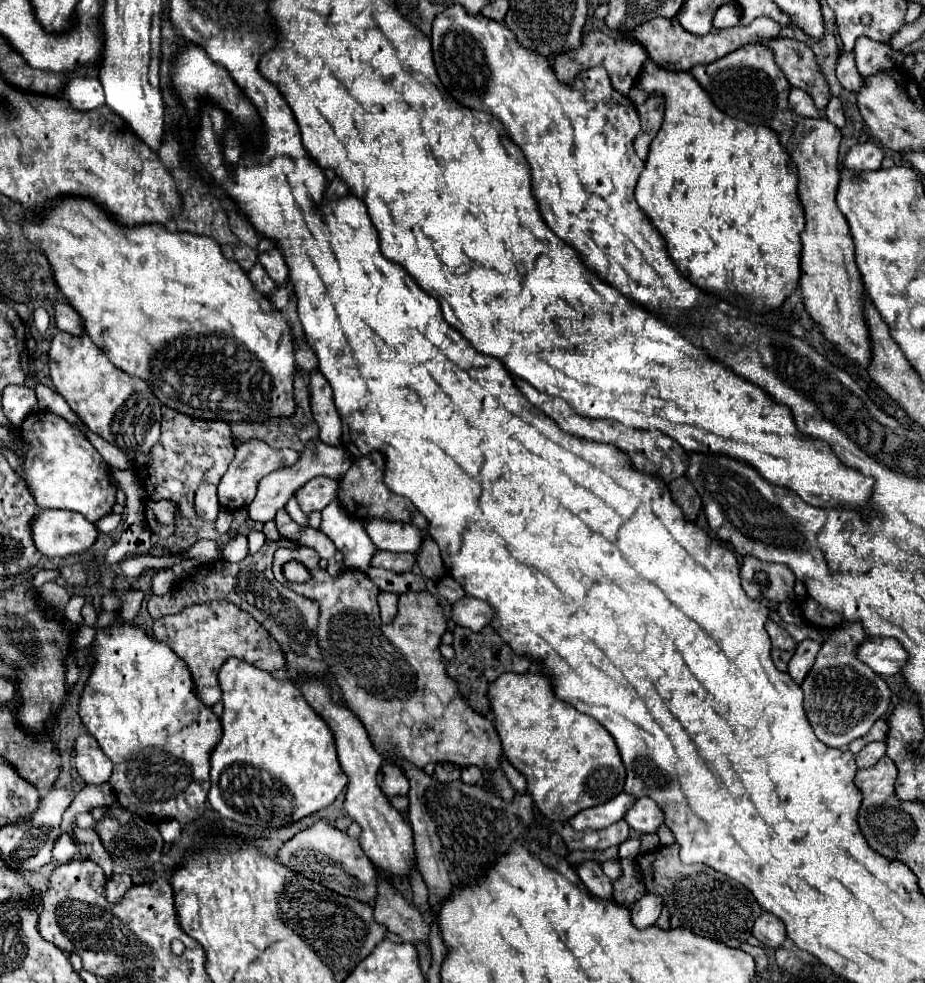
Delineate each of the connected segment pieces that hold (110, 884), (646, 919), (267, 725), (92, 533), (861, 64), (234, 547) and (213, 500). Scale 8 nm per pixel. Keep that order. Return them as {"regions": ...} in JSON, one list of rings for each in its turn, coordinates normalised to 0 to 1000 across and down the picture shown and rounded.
{"regions":[[[[122,889],[118,895],[116,895],[116,914],[118,914],[118,918],[122,916],[129,916],[133,909],[135,909],[135,905],[139,905],[142,903],[142,893],[137,891],[137,889]]],[[[697,909],[693,916],[684,920],[682,938],[686,944],[697,946],[702,942],[708,942],[712,930],[715,930],[715,914],[710,909]]],[[[248,669],[241,680],[237,682],[237,696],[239,696],[239,702],[241,702],[241,726],[239,726],[239,751],[235,755],[235,759],[230,761],[228,765],[228,804],[226,804],[226,816],[230,820],[230,824],[239,830],[239,832],[245,832],[245,834],[252,834],[252,836],[258,836],[258,838],[267,838],[267,840],[280,840],[280,842],[304,842],[304,840],[310,840],[310,838],[317,838],[317,836],[323,836],[325,832],[332,832],[349,822],[354,822],[356,818],[360,818],[364,814],[364,810],[373,804],[375,800],[375,789],[364,773],[364,761],[362,761],[362,751],[360,751],[360,745],[356,743],[356,739],[351,737],[351,732],[347,728],[343,728],[341,722],[336,722],[334,714],[328,710],[325,702],[308,692],[308,690],[297,690],[295,686],[286,684],[286,682],[280,682],[271,675],[267,675],[265,671],[258,671],[258,669]]],[[[46,519],[34,539],[38,555],[53,568],[92,562],[107,543],[101,531],[77,519]]],[[[926,39],[924,43],[924,65],[926,65],[926,73],[935,79],[935,77],[944,77],[952,71],[963,71],[963,69],[974,69],[976,63],[976,53],[965,51],[961,45],[950,45],[944,43],[942,39]]],[[[256,543],[254,547],[248,549],[248,553],[243,553],[239,557],[239,568],[245,572],[261,572],[267,566],[267,547],[263,543]]],[[[217,492],[211,503],[211,521],[217,529],[232,531],[237,523],[237,509],[235,509],[235,494],[230,492]]]]}

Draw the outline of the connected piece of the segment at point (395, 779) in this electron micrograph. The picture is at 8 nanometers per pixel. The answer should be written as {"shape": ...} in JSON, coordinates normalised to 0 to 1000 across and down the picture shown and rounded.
{"shape":[[[414,777],[412,783],[414,783],[414,798],[412,798],[414,806],[418,810],[440,810],[442,796],[438,787],[425,777]]]}

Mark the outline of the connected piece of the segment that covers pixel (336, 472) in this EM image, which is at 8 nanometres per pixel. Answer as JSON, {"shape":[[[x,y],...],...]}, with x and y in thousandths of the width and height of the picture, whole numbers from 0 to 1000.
{"shape":[[[347,448],[336,450],[334,454],[330,454],[330,460],[325,460],[323,470],[319,470],[317,474],[310,474],[310,476],[304,476],[304,478],[293,480],[291,484],[286,484],[280,490],[278,505],[276,505],[276,509],[267,517],[269,519],[269,527],[276,529],[276,531],[282,531],[282,533],[295,529],[297,527],[297,521],[304,519],[312,511],[312,507],[317,505],[317,501],[321,496],[325,496],[330,490],[334,490],[341,484],[354,484],[354,486],[360,486],[360,488],[369,488],[373,484],[373,478],[377,478],[379,470],[382,470],[382,466],[377,464],[375,458],[354,454]]]}

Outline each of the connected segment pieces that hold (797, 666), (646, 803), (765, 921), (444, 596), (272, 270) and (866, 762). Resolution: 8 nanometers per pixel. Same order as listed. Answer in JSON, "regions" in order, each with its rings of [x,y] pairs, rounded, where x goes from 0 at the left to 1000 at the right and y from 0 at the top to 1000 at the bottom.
{"regions":[[[[877,649],[868,651],[866,655],[862,655],[862,661],[859,661],[857,669],[855,669],[853,675],[851,675],[851,686],[853,686],[862,696],[866,696],[868,690],[872,688],[872,682],[879,678],[881,667],[883,667],[886,659],[888,655],[881,653],[881,651],[877,651]]],[[[691,812],[676,828],[676,836],[691,848],[704,848],[710,846],[710,842],[717,838],[717,828],[704,812]]],[[[825,928],[825,930],[818,934],[818,938],[816,938],[816,942],[814,942],[814,952],[816,952],[825,962],[831,962],[831,964],[842,964],[842,962],[849,958],[849,954],[851,954],[846,938],[844,938],[840,932],[831,930],[831,928]]],[[[479,586],[472,592],[472,606],[485,614],[492,614],[503,608],[503,600],[488,586]]],[[[299,252],[291,254],[291,256],[284,256],[280,258],[280,267],[284,269],[286,277],[299,287],[299,289],[306,289],[310,287],[310,281],[312,281],[312,273],[308,269],[308,262],[304,260],[304,256]]],[[[944,755],[924,767],[926,781],[942,781],[952,769],[957,769],[957,755]]]]}

